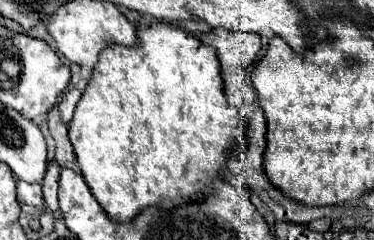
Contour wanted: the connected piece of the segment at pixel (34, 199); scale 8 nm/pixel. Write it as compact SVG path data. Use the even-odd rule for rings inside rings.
M17 181L17 201L27 203L27 205L43 205L43 195L41 195L41 185L39 183L27 183L27 181Z

